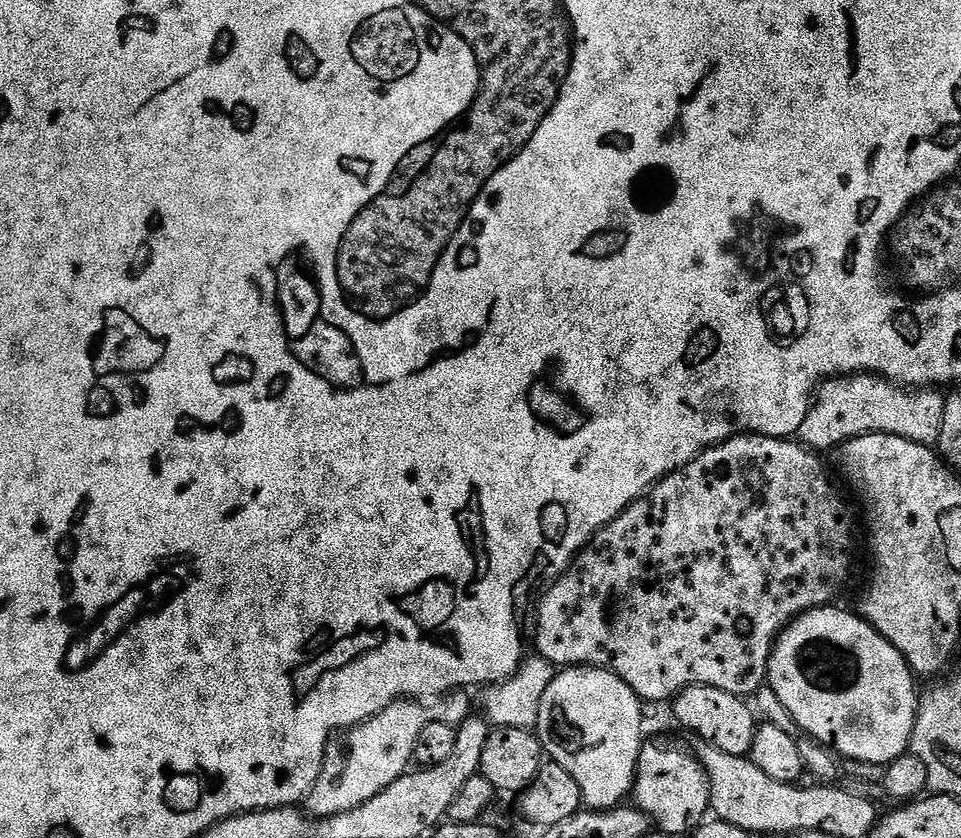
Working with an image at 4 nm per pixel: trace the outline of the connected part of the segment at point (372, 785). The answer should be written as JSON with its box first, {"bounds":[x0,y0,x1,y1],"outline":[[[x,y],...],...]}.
{"bounds":[306,698,438,818],"outline":[[[408,698],[397,700],[391,708],[383,708],[368,720],[329,736],[324,746],[320,773],[306,797],[307,811],[313,817],[323,818],[354,810],[354,806],[370,802],[374,794],[386,790],[390,782],[409,771],[418,734],[426,722],[438,716],[434,709],[424,706]]]}

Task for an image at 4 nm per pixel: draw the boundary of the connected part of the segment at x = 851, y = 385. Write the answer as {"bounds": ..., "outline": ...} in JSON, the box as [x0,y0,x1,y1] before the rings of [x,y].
{"bounds":[798,374,945,449],"outline":[[[841,374],[829,378],[821,383],[814,396],[814,403],[809,408],[806,418],[802,422],[798,433],[799,439],[809,449],[835,449],[845,440],[852,440],[855,436],[867,436],[870,432],[890,432],[907,440],[917,442],[927,441],[928,435],[939,433],[944,417],[945,397],[939,396],[936,390],[909,390],[907,387],[894,384],[875,374]]]}

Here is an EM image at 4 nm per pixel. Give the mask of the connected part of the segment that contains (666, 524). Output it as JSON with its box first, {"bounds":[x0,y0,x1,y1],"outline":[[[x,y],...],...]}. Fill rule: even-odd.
{"bounds":[535,434,852,701],"outline":[[[741,434],[732,436],[722,443],[714,445],[712,448],[705,448],[704,451],[691,460],[688,464],[684,464],[670,473],[663,476],[656,484],[653,484],[643,496],[639,496],[634,503],[620,512],[616,518],[605,526],[602,530],[598,530],[596,535],[592,537],[588,545],[581,550],[572,560],[572,565],[564,571],[563,574],[556,577],[543,589],[544,597],[540,600],[540,609],[536,612],[536,648],[535,651],[542,657],[550,661],[557,669],[563,670],[573,666],[591,666],[593,668],[605,668],[608,672],[613,672],[618,678],[622,678],[622,682],[626,682],[626,686],[630,686],[630,690],[634,690],[641,701],[648,700],[665,700],[671,701],[677,693],[683,688],[689,688],[695,684],[709,684],[715,688],[726,690],[735,696],[751,697],[753,694],[765,687],[766,677],[768,674],[768,659],[772,657],[772,647],[776,645],[776,637],[783,632],[784,627],[795,620],[796,617],[808,612],[811,608],[823,608],[831,605],[832,600],[844,588],[844,583],[848,580],[848,575],[852,572],[852,516],[848,513],[848,508],[844,505],[844,500],[840,497],[838,489],[832,485],[832,480],[828,477],[828,472],[824,469],[824,464],[819,460],[815,451],[809,450],[803,443],[797,442],[792,438],[781,438],[779,436],[754,436],[751,434]]]}

